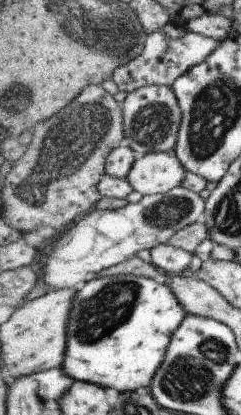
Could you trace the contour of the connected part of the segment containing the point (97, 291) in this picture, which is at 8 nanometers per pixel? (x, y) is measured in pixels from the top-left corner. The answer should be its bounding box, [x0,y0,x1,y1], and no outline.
[62,275,190,393]

